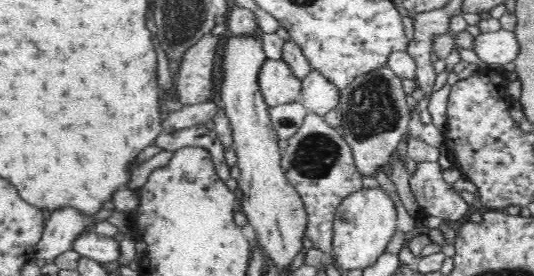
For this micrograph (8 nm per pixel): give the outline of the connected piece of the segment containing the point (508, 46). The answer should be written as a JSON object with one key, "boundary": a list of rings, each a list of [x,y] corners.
{"boundary":[[[501,29],[496,32],[472,30],[472,50],[478,60],[486,64],[505,65],[511,63],[517,53],[517,42],[513,32]]]}

